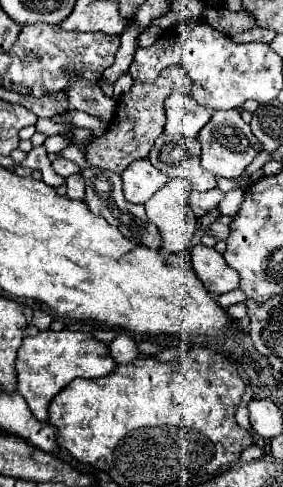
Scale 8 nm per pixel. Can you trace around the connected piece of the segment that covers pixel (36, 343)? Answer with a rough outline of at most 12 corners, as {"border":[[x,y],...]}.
{"border":[[40,331],[18,351],[16,391],[38,421],[76,377],[112,373],[82,331]]}

